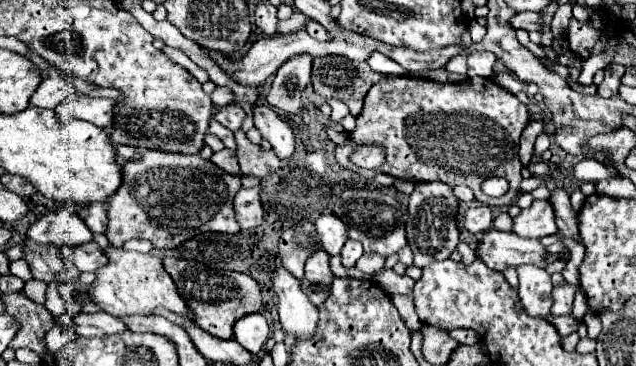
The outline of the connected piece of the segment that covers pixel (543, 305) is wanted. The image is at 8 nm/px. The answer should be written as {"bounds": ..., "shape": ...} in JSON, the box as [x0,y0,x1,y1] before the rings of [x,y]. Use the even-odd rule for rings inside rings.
{"bounds":[517,264,551,316],"shape":[[[531,264],[517,266],[519,296],[529,316],[549,316],[551,308],[551,276]]]}

